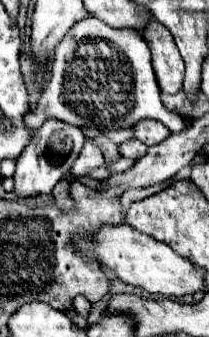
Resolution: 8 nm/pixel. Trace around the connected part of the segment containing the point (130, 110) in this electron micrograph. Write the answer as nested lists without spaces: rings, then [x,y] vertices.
[[[92,16],[76,22],[56,46],[48,86],[36,110],[24,116],[24,124],[34,132],[46,118],[58,118],[68,124],[92,126],[98,130],[128,128],[140,118],[154,118],[164,122],[170,132],[180,134],[186,130],[184,120],[166,110],[160,100],[150,50],[142,34],[132,28],[110,28]]]

